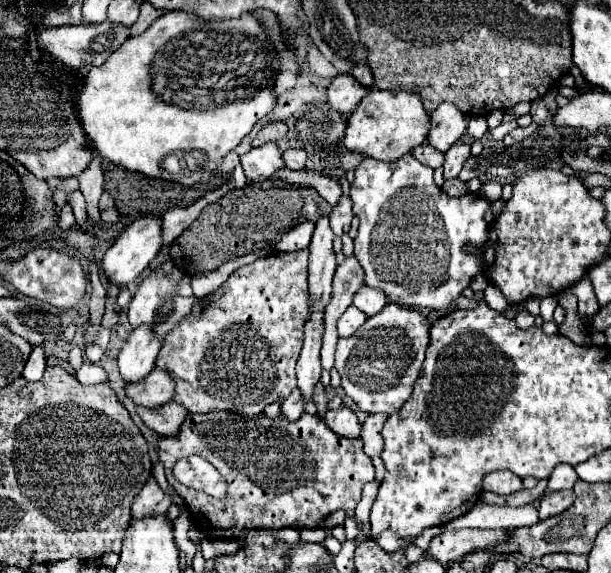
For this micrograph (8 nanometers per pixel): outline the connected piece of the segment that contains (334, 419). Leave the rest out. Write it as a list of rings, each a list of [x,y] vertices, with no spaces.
[[[341,406],[337,410],[327,410],[325,414],[325,424],[329,424],[329,428],[345,438],[359,438],[361,434],[361,424],[355,416],[355,412],[347,406]]]

